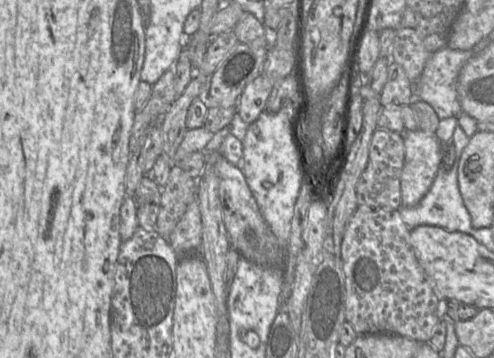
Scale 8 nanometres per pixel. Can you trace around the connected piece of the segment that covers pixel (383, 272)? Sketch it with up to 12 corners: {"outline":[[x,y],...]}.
{"outline":[[358,205],[341,244],[357,334],[428,342],[446,317],[398,210]]}

